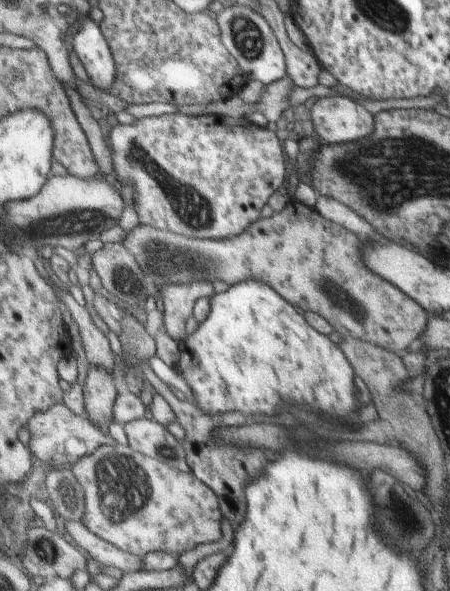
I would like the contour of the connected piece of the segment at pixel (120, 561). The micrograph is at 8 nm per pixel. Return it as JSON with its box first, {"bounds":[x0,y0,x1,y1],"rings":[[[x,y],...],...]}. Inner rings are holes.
{"bounds":[65,520,141,573],"rings":[[[67,520],[65,529],[73,538],[72,541],[82,547],[92,559],[108,567],[117,567],[123,573],[140,571],[141,557],[123,552],[113,543],[102,539],[90,531],[82,520]]]}

